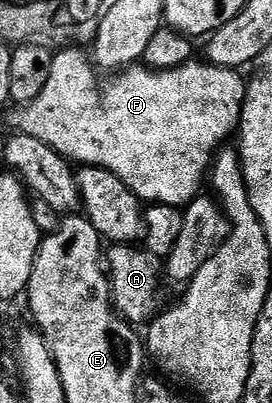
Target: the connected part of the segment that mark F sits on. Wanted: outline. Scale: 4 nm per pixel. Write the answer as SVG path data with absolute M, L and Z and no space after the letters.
M66 47L58 50L51 61L51 77L47 77L47 85L43 85L43 93L39 93L39 97L35 97L35 101L24 104L20 108L21 111L21 127L20 134L36 137L37 140L43 141L43 145L47 145L51 149L55 149L64 159L69 160L73 165L84 165L87 167L102 167L111 173L115 173L115 177L119 177L119 181L123 181L123 185L127 185L127 189L131 189L137 198L146 204L152 205L162 203L163 205L171 205L172 207L180 207L182 209L189 206L192 199L202 194L203 187L201 182L206 182L207 176L210 174L213 160L218 151L226 146L225 143L229 139L229 134L236 132L241 126L241 110L245 104L245 93L247 90L246 80L241 80L242 72L231 67L216 67L215 64L208 61L190 61L179 65L175 69L167 69L166 71L155 71L144 65L134 65L126 67L120 73L114 74L113 79L105 88L102 89L97 84L98 68L95 66L92 58L88 54L84 55L81 47Z

